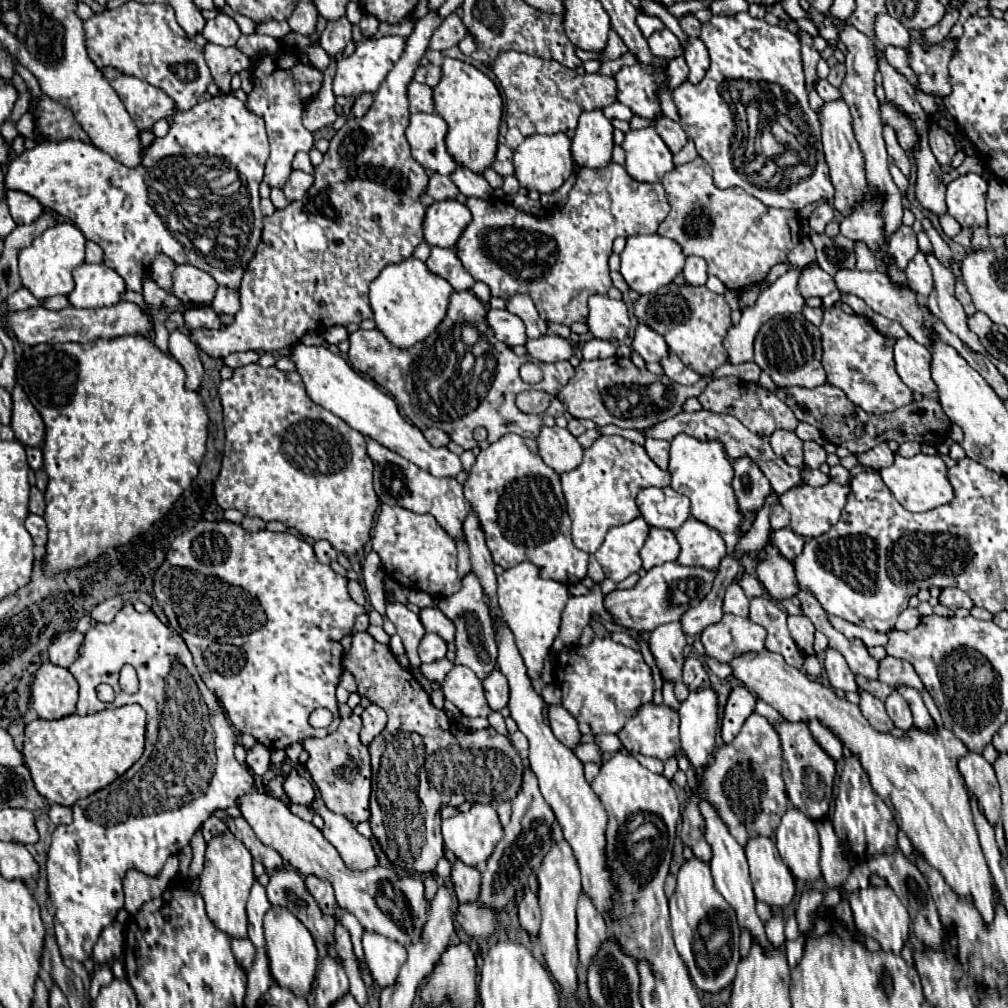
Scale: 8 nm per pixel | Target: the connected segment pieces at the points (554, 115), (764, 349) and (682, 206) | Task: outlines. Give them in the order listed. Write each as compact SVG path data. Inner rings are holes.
M500 52L492 64L504 96L506 96L506 124L520 128L522 136L556 134L576 128L578 116L584 110L606 108L616 100L616 82L612 76L578 74L554 60L542 60L522 52Z
M800 312L794 316L774 316L768 320L754 342L754 362L768 372L768 376L778 386L804 386L814 388L826 382L822 360L822 346L820 346L820 332L814 324L810 324Z
M700 156L688 164L676 166L672 172L668 172L662 178L662 186L664 186L668 202L670 202L670 214L660 224L658 234L678 242L684 256L704 258L708 264L708 274L720 278L726 288L732 288L736 292L750 284L766 280L770 268L776 264L782 264L786 260L788 252L800 240L798 212L782 210L782 208L768 208L760 200L748 196L742 188L726 188L726 190L716 188L712 182L712 168Z

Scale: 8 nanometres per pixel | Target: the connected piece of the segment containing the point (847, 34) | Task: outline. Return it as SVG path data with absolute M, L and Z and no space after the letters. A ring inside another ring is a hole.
M834 18L834 24L842 28L840 40L846 44L848 52L846 52L846 78L840 86L842 96L846 100L846 104L850 106L852 112L852 126L854 126L854 134L856 140L862 148L864 160L866 160L866 178L868 178L868 186L874 190L880 190L884 194L884 230L886 230L886 238L898 230L898 226L902 224L902 196L896 188L896 184L890 178L888 172L888 152L884 146L884 138L882 138L882 122L878 122L878 110L876 110L876 96L874 96L874 74L878 72L876 66L876 44L862 32L858 32L854 26L848 26L840 20Z

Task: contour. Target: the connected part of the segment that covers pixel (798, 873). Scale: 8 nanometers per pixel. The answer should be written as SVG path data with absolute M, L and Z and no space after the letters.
M790 808L774 832L774 842L792 876L802 882L816 882L820 870L820 838L816 822L798 808Z

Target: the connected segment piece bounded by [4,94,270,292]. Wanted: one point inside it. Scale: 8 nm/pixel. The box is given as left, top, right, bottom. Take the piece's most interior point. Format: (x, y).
(199, 183)

